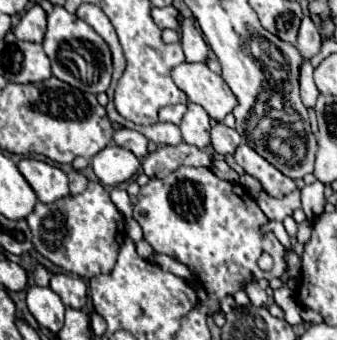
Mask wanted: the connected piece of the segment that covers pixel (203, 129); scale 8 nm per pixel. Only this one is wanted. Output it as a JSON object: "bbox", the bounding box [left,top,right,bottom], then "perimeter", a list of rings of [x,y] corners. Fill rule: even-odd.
{"bbox":[181,104,209,148],"perimeter":[[[189,104],[187,114],[181,122],[181,134],[187,144],[193,144],[197,148],[207,148],[209,142],[209,114],[199,104]]]}

